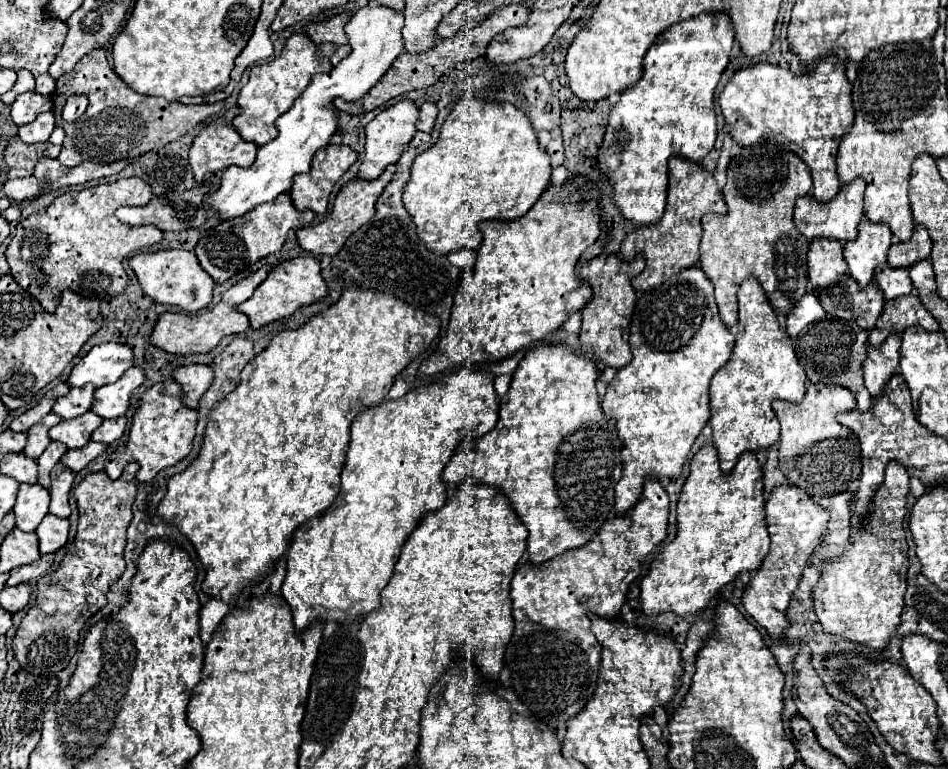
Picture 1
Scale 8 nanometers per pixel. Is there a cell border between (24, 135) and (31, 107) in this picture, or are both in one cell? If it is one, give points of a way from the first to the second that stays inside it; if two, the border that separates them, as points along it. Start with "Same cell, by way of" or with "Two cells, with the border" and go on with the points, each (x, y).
Two cells, with the border (18, 126), (28, 125), (29, 123), (35, 121), (35, 119), (41, 113), (52, 111)

